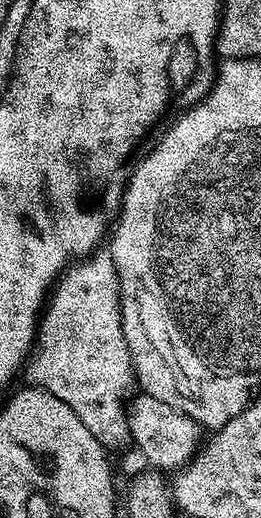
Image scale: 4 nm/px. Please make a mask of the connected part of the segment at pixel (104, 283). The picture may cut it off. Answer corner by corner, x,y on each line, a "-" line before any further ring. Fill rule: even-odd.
100,247
91,255
69,264
60,274
38,322
36,340
24,362
22,377
32,387
50,391
54,399
62,399
78,419
82,419
90,435
102,443
105,451
129,448
132,436
128,426
126,402
134,389
132,356
122,331
120,314
120,284
114,267
114,259
107,248

